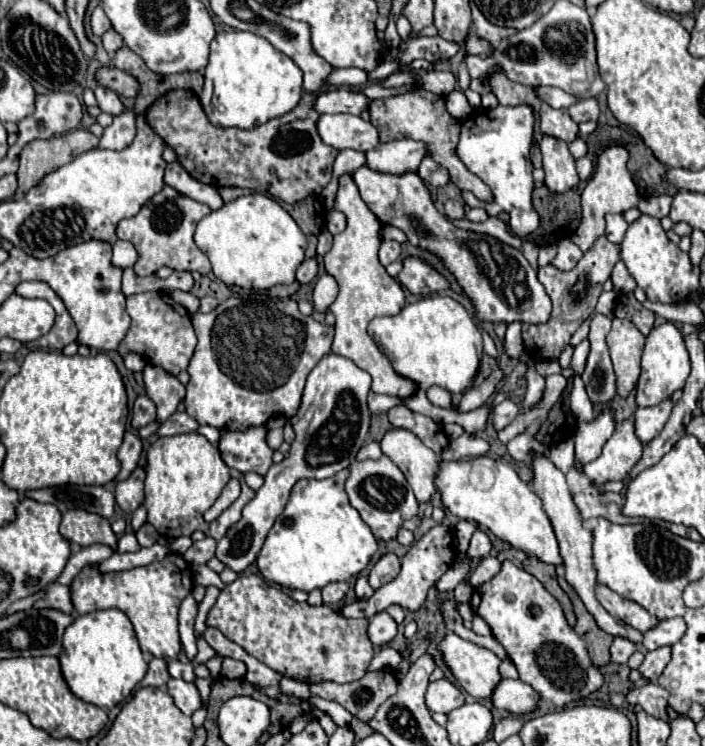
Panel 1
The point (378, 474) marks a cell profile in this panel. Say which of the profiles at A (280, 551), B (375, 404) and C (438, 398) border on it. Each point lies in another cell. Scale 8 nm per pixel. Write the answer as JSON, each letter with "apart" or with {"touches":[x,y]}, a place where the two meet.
{"A":{"touches":[357,510]},"B":"apart","C":"apart"}

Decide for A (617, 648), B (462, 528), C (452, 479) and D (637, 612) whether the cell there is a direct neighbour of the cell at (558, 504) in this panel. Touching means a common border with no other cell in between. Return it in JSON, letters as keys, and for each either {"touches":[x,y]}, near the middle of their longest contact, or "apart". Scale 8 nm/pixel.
{"A":{"touches":[628,640]},"B":"apart","C":{"touches":[548,520]},"D":{"touches":[618,618]}}

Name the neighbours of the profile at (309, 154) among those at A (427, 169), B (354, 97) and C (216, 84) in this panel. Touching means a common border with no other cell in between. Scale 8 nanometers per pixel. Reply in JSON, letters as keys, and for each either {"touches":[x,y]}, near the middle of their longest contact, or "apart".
{"A":"apart","B":{"touches":[314,105]},"C":{"touches":[244,128]}}

